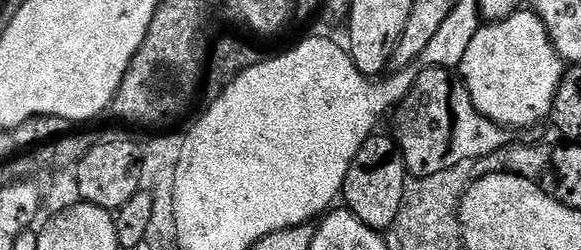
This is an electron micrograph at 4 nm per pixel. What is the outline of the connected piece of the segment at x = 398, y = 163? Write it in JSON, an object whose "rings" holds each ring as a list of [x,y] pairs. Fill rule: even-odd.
{"rings":[[[375,133],[356,153],[352,165],[348,169],[348,177],[344,177],[341,198],[346,199],[345,206],[351,215],[373,231],[389,232],[400,213],[400,201],[404,201],[404,185],[408,178],[406,162],[402,151],[389,134]]]}

